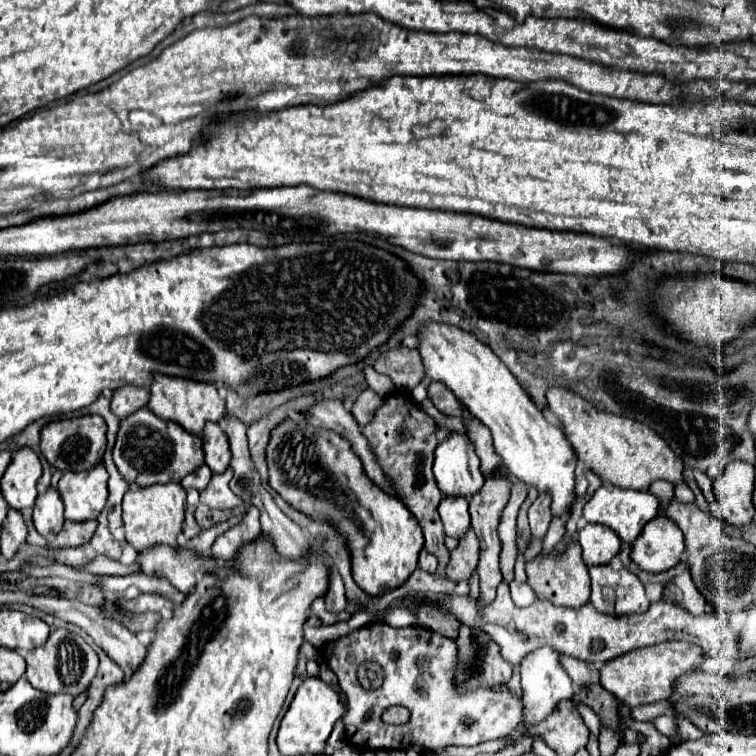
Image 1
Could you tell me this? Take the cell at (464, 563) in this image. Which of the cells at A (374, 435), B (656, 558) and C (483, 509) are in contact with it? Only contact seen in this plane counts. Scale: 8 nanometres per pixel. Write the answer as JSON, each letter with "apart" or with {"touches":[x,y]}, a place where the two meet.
{"A":{"touches":[447,564]},"B":"apart","C":{"touches":[479,546]}}

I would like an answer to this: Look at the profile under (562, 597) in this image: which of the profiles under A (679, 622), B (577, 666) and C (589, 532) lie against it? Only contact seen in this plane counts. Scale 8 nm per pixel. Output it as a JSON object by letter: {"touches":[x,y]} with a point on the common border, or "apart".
{"A":{"touches":[561,605]},"B":"apart","C":{"touches":[580,553]}}

